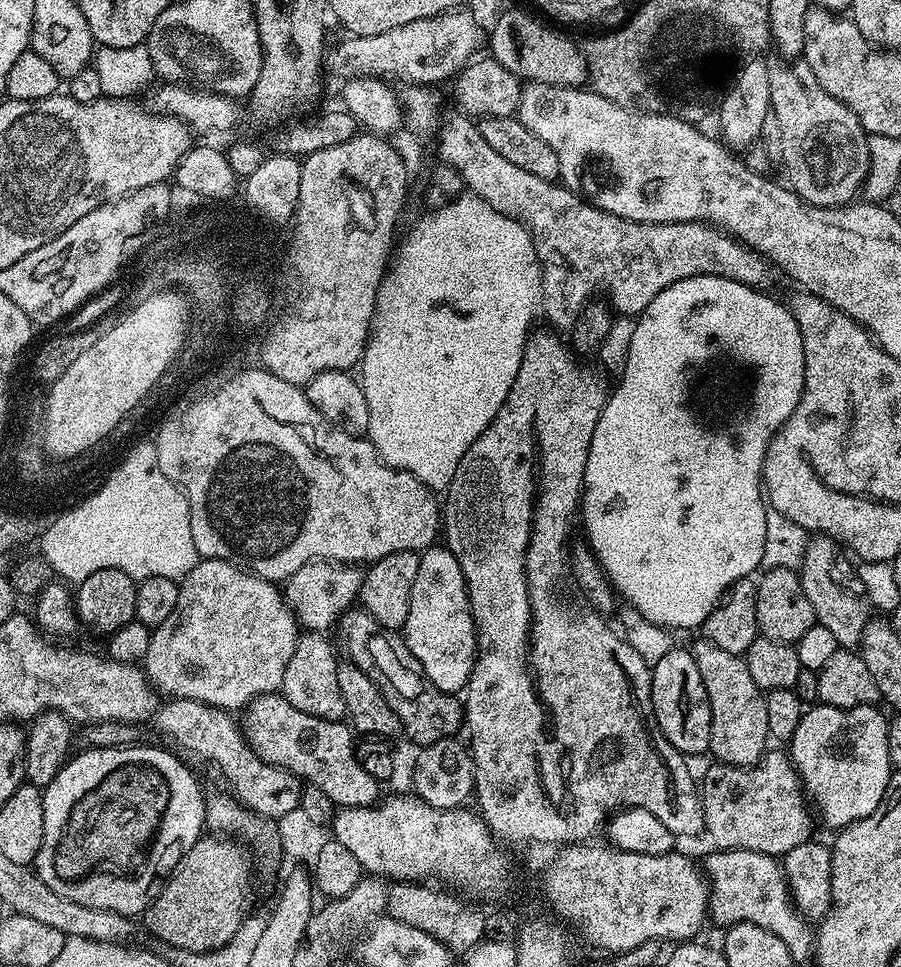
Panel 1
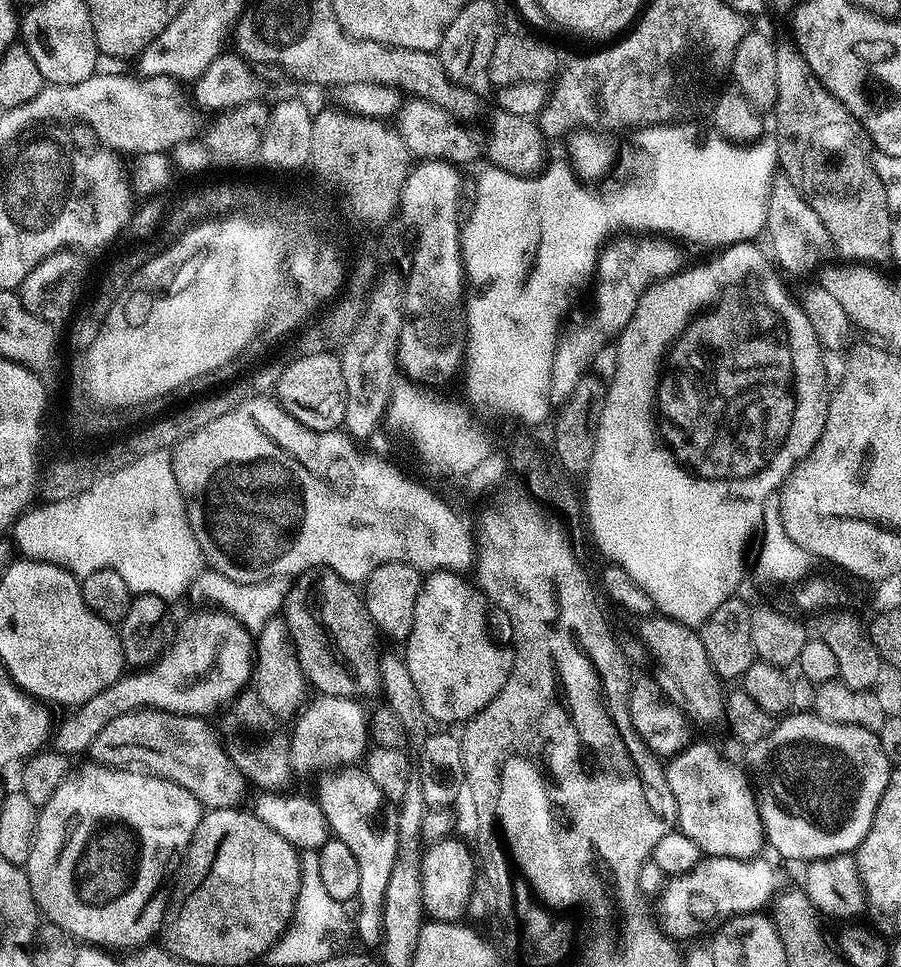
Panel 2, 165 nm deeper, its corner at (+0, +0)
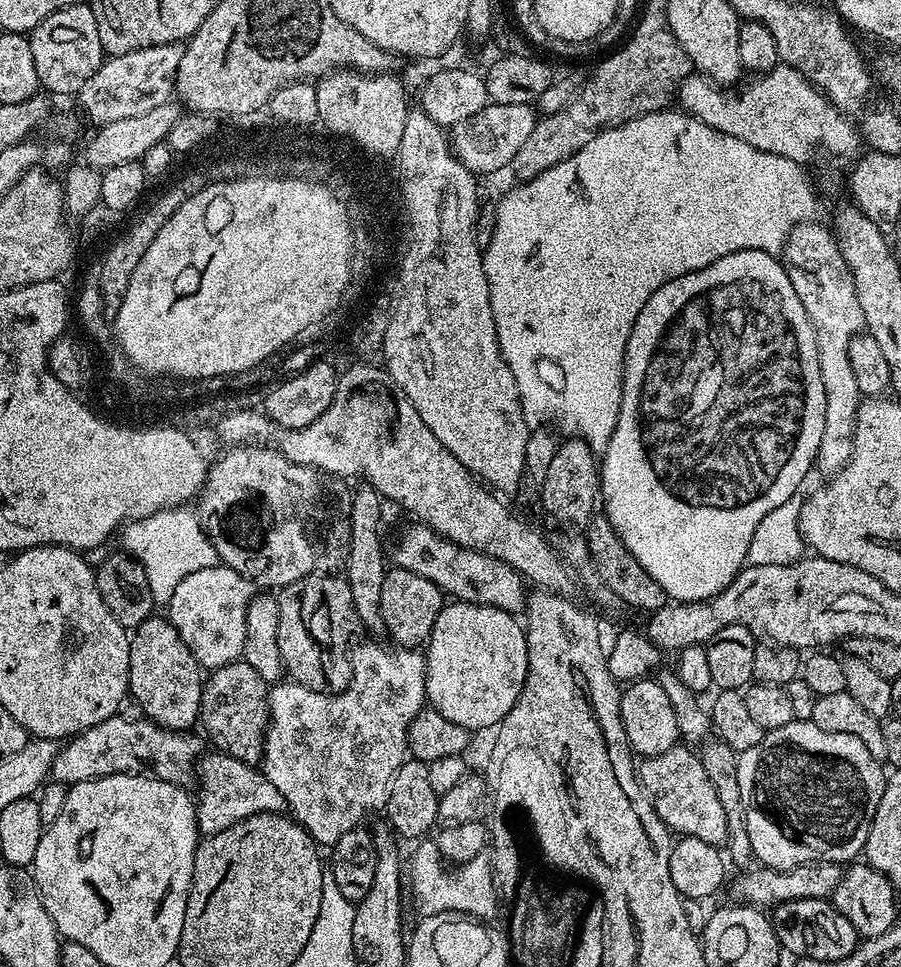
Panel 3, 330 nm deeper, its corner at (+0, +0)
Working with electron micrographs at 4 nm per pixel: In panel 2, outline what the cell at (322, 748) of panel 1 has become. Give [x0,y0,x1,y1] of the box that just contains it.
[318,766,399,944]

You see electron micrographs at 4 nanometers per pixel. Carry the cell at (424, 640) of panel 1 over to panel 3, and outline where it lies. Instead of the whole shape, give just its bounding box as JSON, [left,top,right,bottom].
[424,602,528,730]

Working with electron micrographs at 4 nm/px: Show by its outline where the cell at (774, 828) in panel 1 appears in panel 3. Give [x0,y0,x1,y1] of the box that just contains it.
[638,746,728,845]

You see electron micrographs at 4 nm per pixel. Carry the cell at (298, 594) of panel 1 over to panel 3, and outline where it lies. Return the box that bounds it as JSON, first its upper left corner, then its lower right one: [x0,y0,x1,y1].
[166,566,254,666]

